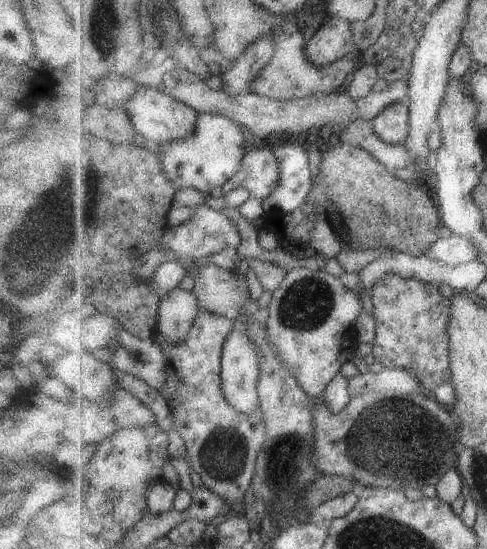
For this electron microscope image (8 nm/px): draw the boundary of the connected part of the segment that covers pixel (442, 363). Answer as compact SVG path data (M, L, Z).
M387 274L373 288L375 314L379 306L379 328L375 340L375 356L387 368L409 370L419 374L422 388L435 391L439 384L452 381L451 336L449 324L453 314L453 300L445 296L439 283L408 279Z

